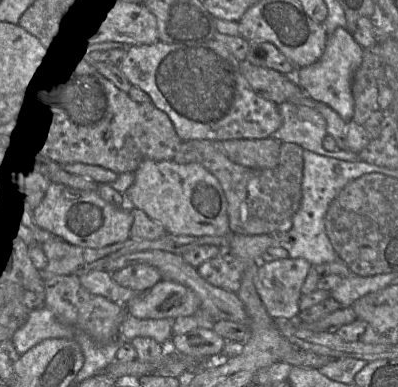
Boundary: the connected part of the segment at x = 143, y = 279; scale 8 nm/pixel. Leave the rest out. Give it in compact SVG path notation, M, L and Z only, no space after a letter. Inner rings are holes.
M146 264L128 265L116 270L111 275L120 286L137 292L148 291L162 279L155 267Z

